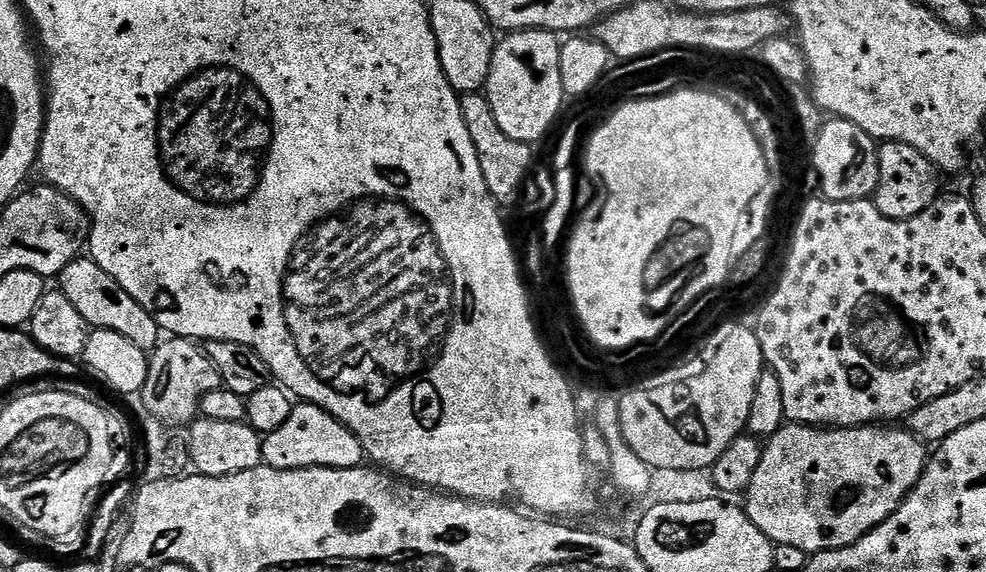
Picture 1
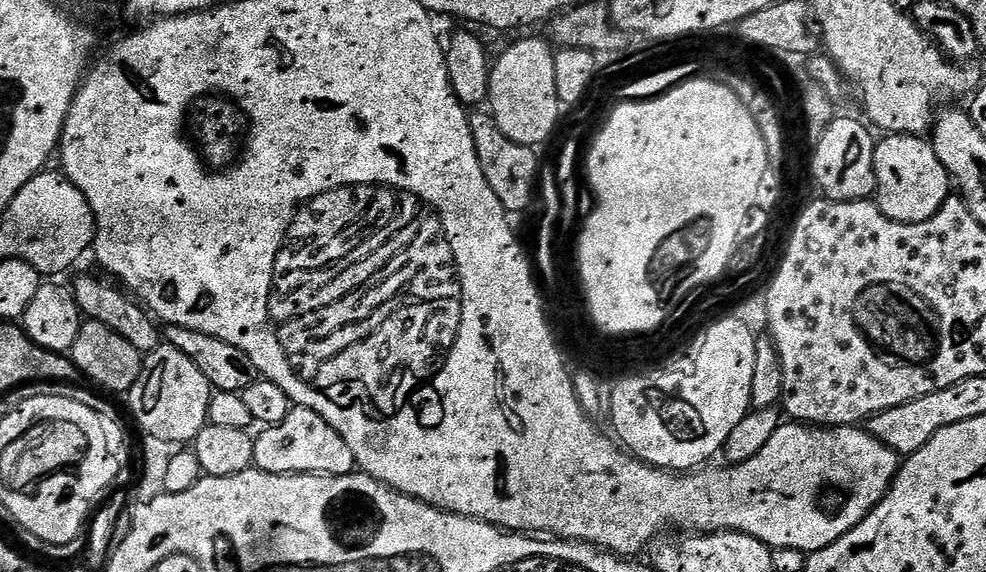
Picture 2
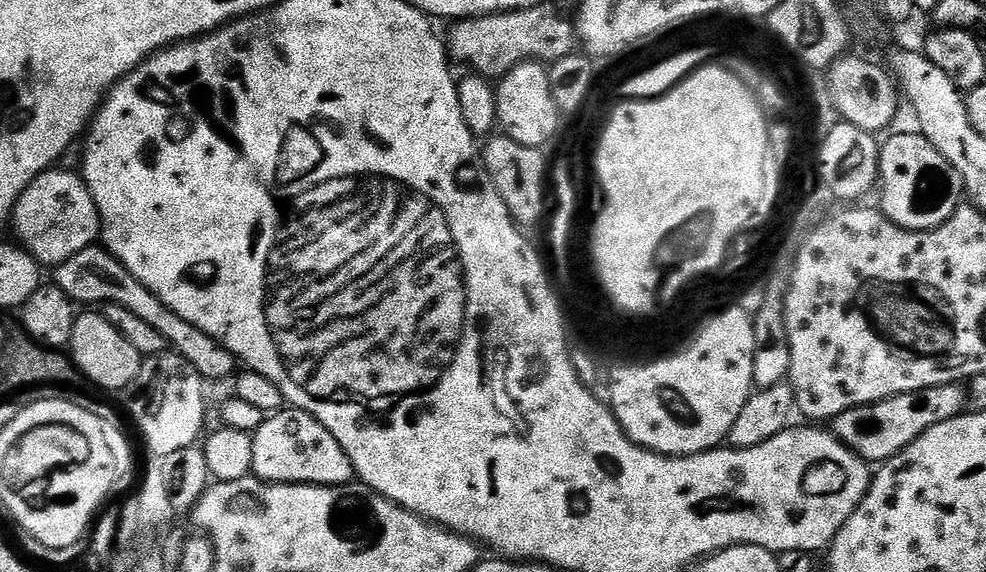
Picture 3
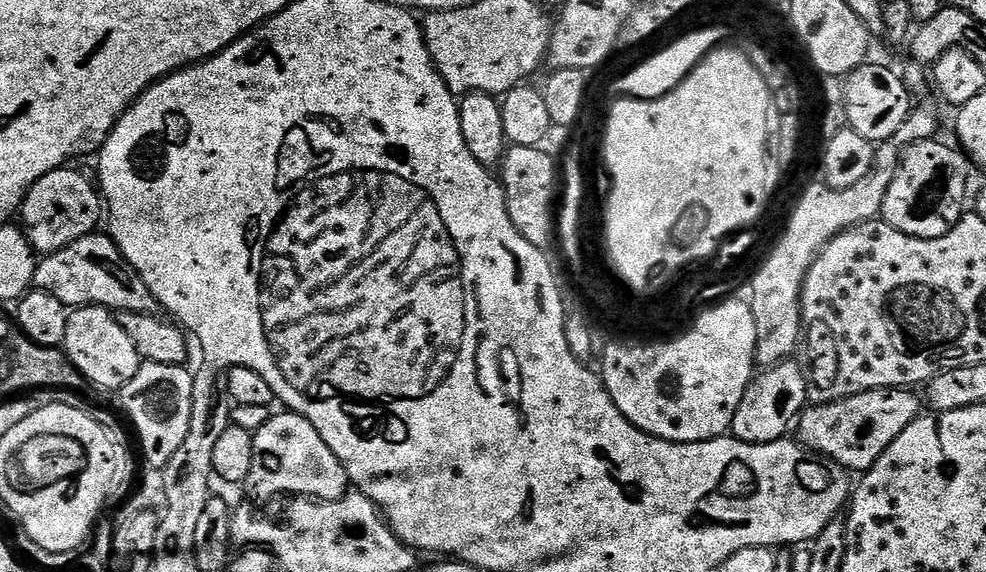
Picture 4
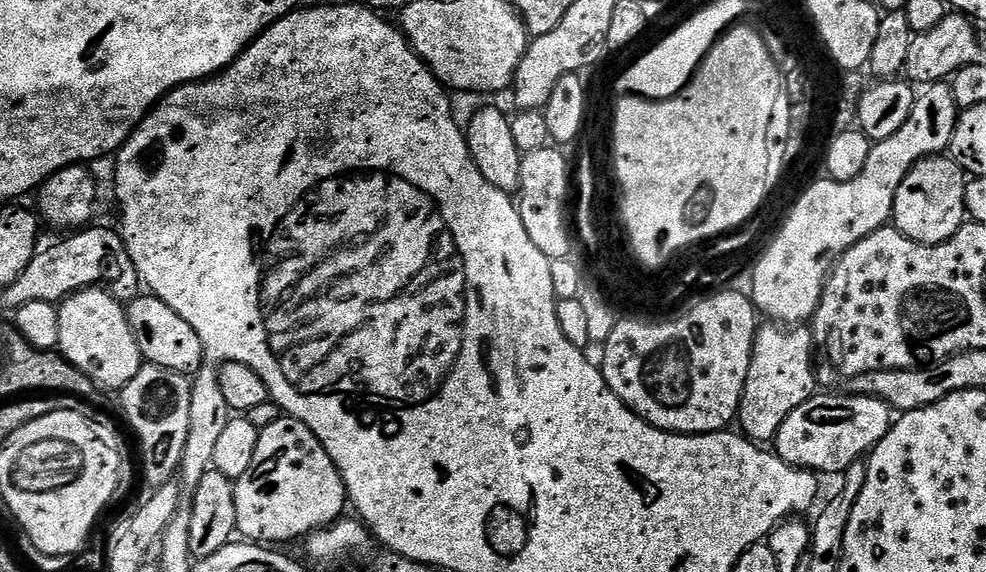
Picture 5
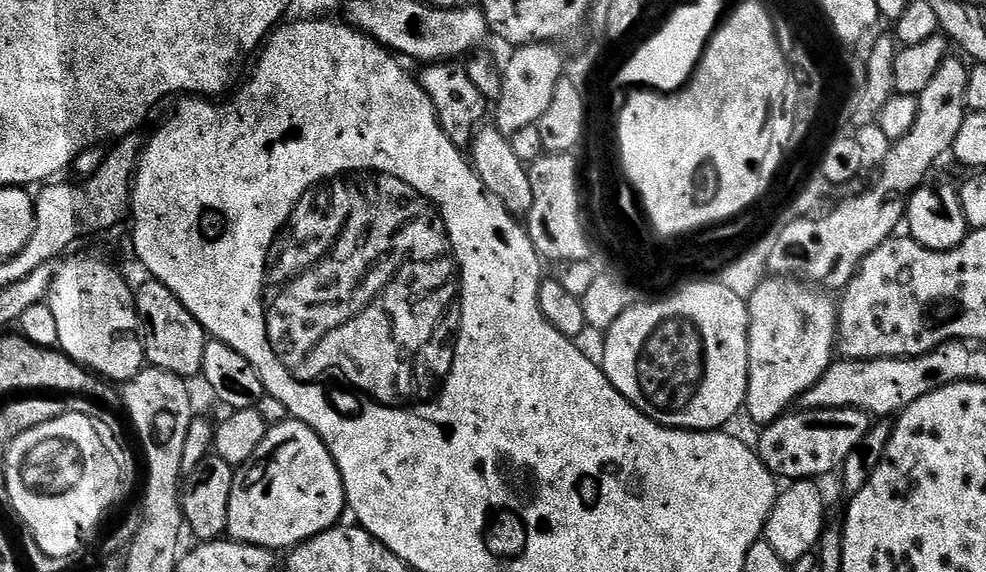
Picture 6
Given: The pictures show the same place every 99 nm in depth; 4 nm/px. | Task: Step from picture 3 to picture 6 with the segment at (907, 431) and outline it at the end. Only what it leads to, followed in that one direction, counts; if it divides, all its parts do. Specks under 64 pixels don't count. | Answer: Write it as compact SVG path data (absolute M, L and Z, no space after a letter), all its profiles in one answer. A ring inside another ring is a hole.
M809 408L792 410L767 425L760 436L758 455L772 475L785 481L821 478L839 469L850 458L850 450L866 438L870 427L869 413L853 408Z

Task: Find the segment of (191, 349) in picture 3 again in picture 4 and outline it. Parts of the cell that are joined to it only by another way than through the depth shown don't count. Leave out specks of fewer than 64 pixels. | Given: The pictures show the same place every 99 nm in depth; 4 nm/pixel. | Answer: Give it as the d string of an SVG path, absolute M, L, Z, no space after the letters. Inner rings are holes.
M88 235L78 238L73 244L45 255L36 265L36 273L32 279L33 285L46 294L54 294L58 302L62 302L69 310L77 308L107 308L113 313L133 312L147 316L159 313L161 306L150 294L146 282L126 262L111 238L111 235Z

